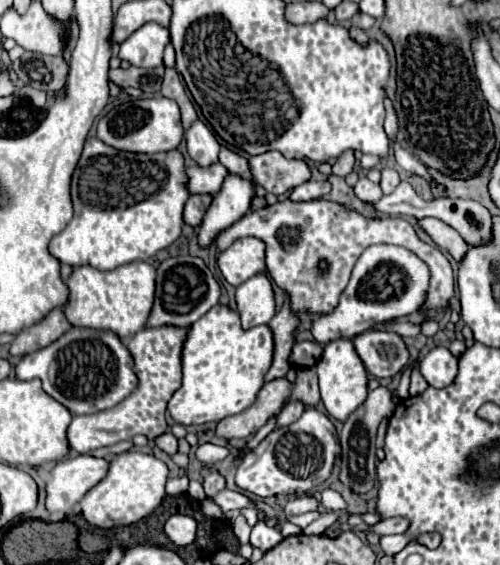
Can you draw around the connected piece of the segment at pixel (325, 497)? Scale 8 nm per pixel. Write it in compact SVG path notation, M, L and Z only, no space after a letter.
M324 489L322 491L322 501L320 501L326 509L330 509L330 511L346 511L346 503L344 503L344 499L336 493L336 491L332 491L332 489Z

